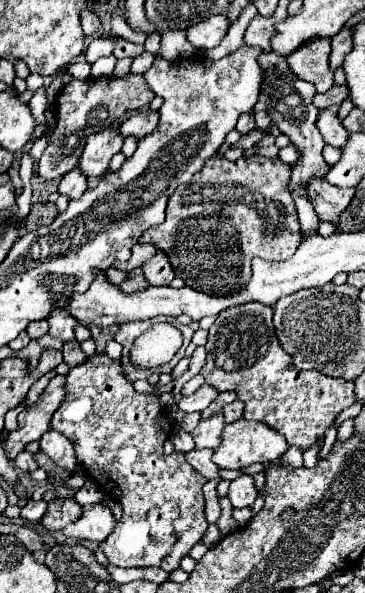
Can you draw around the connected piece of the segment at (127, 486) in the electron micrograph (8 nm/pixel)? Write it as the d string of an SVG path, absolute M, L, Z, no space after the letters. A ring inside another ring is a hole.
M94 354L94 366L88 360L72 368L66 376L66 398L62 406L54 412L50 426L72 440L78 462L86 472L122 504L124 516L116 524L114 532L100 544L100 550L106 554L108 562L122 568L132 566L158 566L166 572L172 572L180 566L180 560L190 552L190 548L202 540L208 522L204 516L204 476L196 472L184 458L182 452L172 452L164 456L162 444L172 432L172 424L166 418L166 410L148 394L134 390L132 382L122 370L118 360L110 360L106 354Z

